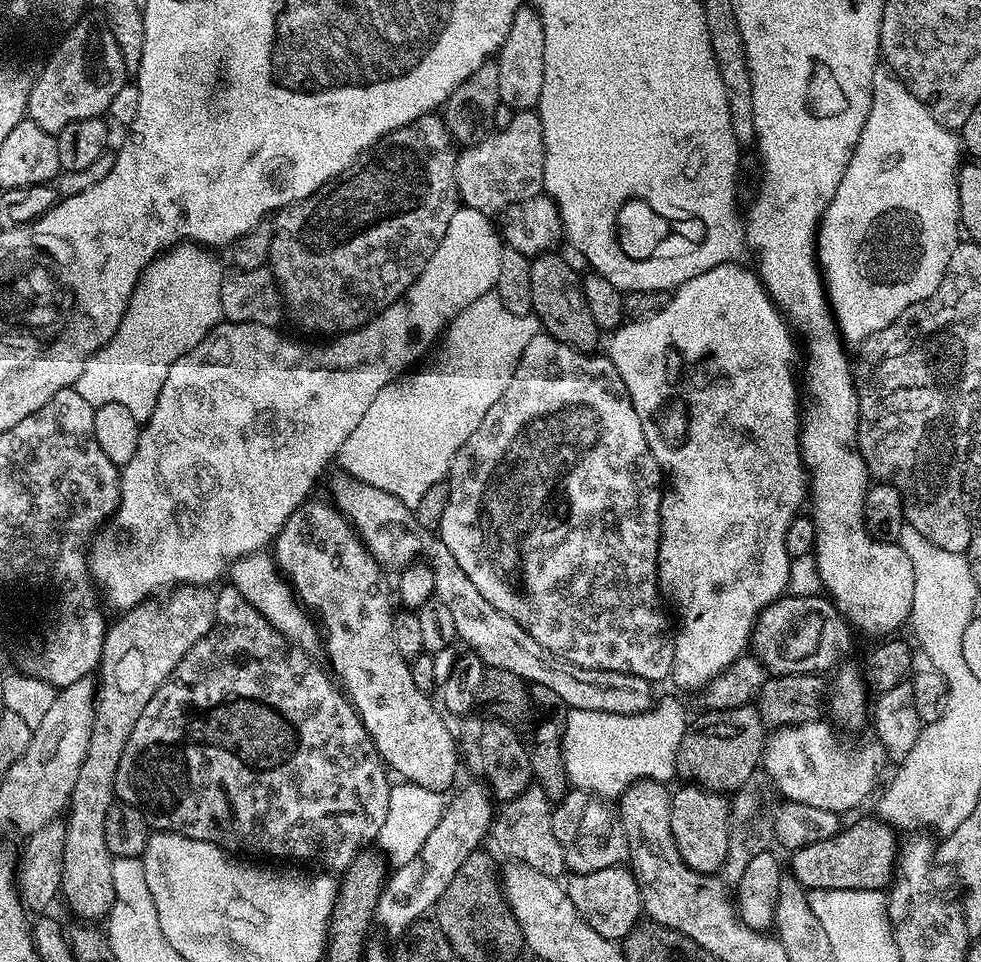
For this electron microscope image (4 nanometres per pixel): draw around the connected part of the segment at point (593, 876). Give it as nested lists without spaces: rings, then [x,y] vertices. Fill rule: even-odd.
[[[631,867],[594,870],[590,874],[578,872],[567,878],[569,880],[566,880],[566,887],[570,902],[574,902],[578,914],[582,914],[587,924],[594,926],[594,930],[602,934],[602,938],[623,941],[624,937],[630,934],[630,930],[634,930],[634,926],[641,923],[644,903],[640,897],[636,873]]]

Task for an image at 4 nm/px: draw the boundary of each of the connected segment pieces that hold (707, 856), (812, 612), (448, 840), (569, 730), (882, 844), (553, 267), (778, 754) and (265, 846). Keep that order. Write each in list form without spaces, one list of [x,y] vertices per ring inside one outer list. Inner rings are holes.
[[[685,783],[684,788],[672,792],[670,806],[670,830],[682,854],[682,862],[690,870],[716,874],[723,869],[726,846],[730,846],[730,822],[732,806],[727,795],[701,788],[699,784]]]
[[[788,594],[764,608],[752,629],[750,648],[769,675],[815,675],[824,674],[844,659],[854,638],[852,626],[827,597]]]
[[[483,785],[474,786],[466,789],[459,798],[451,800],[445,807],[445,812],[439,820],[438,825],[430,832],[426,842],[423,843],[422,850],[418,856],[399,865],[395,871],[391,873],[386,881],[384,891],[382,891],[377,904],[375,921],[394,936],[401,935],[406,932],[412,924],[419,919],[423,919],[434,907],[437,901],[440,900],[442,894],[446,892],[446,887],[453,881],[454,875],[466,858],[474,851],[477,851],[483,844],[482,840],[489,835],[494,823],[494,810],[492,812],[493,799],[487,796]]]
[[[668,696],[648,711],[637,716],[606,714],[598,710],[571,709],[564,718],[564,775],[573,789],[591,792],[601,798],[619,798],[631,784],[639,780],[668,782],[676,776],[676,756],[680,753],[680,743],[684,741],[690,728],[690,720],[684,717],[684,704]]]
[[[879,818],[860,820],[857,824],[841,827],[834,838],[810,842],[795,849],[792,856],[791,879],[801,888],[811,890],[874,890],[891,885],[898,855],[897,829]]]
[[[544,251],[539,256],[533,256],[530,260],[530,298],[532,299],[532,312],[540,322],[541,329],[547,335],[554,337],[558,342],[566,346],[576,348],[580,352],[595,353],[600,344],[602,330],[594,322],[590,315],[590,306],[586,306],[586,298],[582,287],[581,277],[576,277],[576,272],[560,256],[555,256],[555,251]]]
[[[821,718],[805,724],[792,724],[789,728],[777,728],[767,737],[762,768],[772,780],[773,789],[779,795],[781,792],[785,801],[793,800],[806,806],[818,806],[818,810],[847,814],[872,791],[877,791],[881,783],[880,771],[886,765],[884,749],[875,742],[861,748],[847,748],[836,737],[835,731],[837,729],[827,719]]]
[[[231,586],[219,589],[216,592],[216,627],[206,634],[206,638],[190,646],[186,658],[178,662],[168,681],[156,691],[150,702],[146,702],[146,710],[142,710],[138,722],[134,722],[134,730],[130,730],[130,742],[126,742],[122,762],[118,762],[115,799],[138,809],[148,825],[158,832],[177,832],[186,838],[205,840],[229,854],[253,852],[256,856],[301,856],[321,864],[324,867],[321,869],[343,873],[354,862],[355,856],[379,837],[390,806],[392,784],[388,780],[389,769],[381,760],[352,701],[337,687],[333,677],[327,671],[324,673],[308,656],[311,655],[305,649],[290,646],[288,639],[274,630],[268,619],[253,604],[246,602],[238,589]]]

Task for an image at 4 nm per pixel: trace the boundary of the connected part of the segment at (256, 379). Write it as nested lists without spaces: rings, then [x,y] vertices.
[[[457,207],[454,218],[446,226],[446,234],[442,234],[442,242],[438,242],[438,250],[430,254],[430,262],[422,270],[422,274],[404,295],[396,300],[383,312],[373,315],[363,328],[341,335],[333,344],[299,344],[288,336],[283,336],[276,328],[267,328],[261,324],[233,324],[221,322],[194,346],[174,366],[170,366],[170,374],[166,374],[166,382],[162,386],[162,394],[158,394],[156,412],[141,427],[138,438],[138,450],[134,450],[134,458],[122,466],[120,474],[120,507],[108,519],[107,524],[92,537],[87,549],[88,571],[91,579],[104,591],[108,604],[112,608],[139,608],[145,603],[147,596],[160,592],[163,588],[175,589],[177,586],[212,586],[220,575],[227,573],[232,563],[241,560],[255,552],[267,549],[275,541],[276,535],[286,526],[290,514],[298,510],[305,500],[313,495],[312,487],[316,479],[328,468],[328,463],[335,461],[340,455],[342,442],[350,438],[350,430],[362,422],[362,414],[370,410],[370,402],[397,378],[403,377],[424,355],[432,343],[441,339],[448,325],[470,302],[478,302],[482,294],[493,291],[500,273],[500,256],[504,253],[505,245],[498,235],[497,225],[492,225],[493,217],[486,212],[473,208]]]

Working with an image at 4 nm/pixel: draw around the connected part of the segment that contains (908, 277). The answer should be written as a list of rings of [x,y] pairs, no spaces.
[[[877,70],[872,83],[872,101],[870,102],[870,114],[866,118],[866,126],[862,126],[862,134],[856,143],[854,154],[846,166],[846,174],[842,174],[842,182],[838,182],[838,190],[830,202],[830,206],[824,211],[824,217],[820,219],[820,227],[816,234],[816,258],[824,277],[824,287],[828,294],[828,303],[834,313],[837,329],[849,345],[859,346],[866,338],[870,338],[878,330],[886,330],[901,316],[910,306],[930,298],[938,290],[938,286],[944,281],[946,266],[954,254],[957,244],[962,240],[960,226],[960,202],[958,200],[958,174],[962,163],[962,141],[953,129],[944,128],[906,90],[906,86],[897,76],[893,76],[887,70]]]

